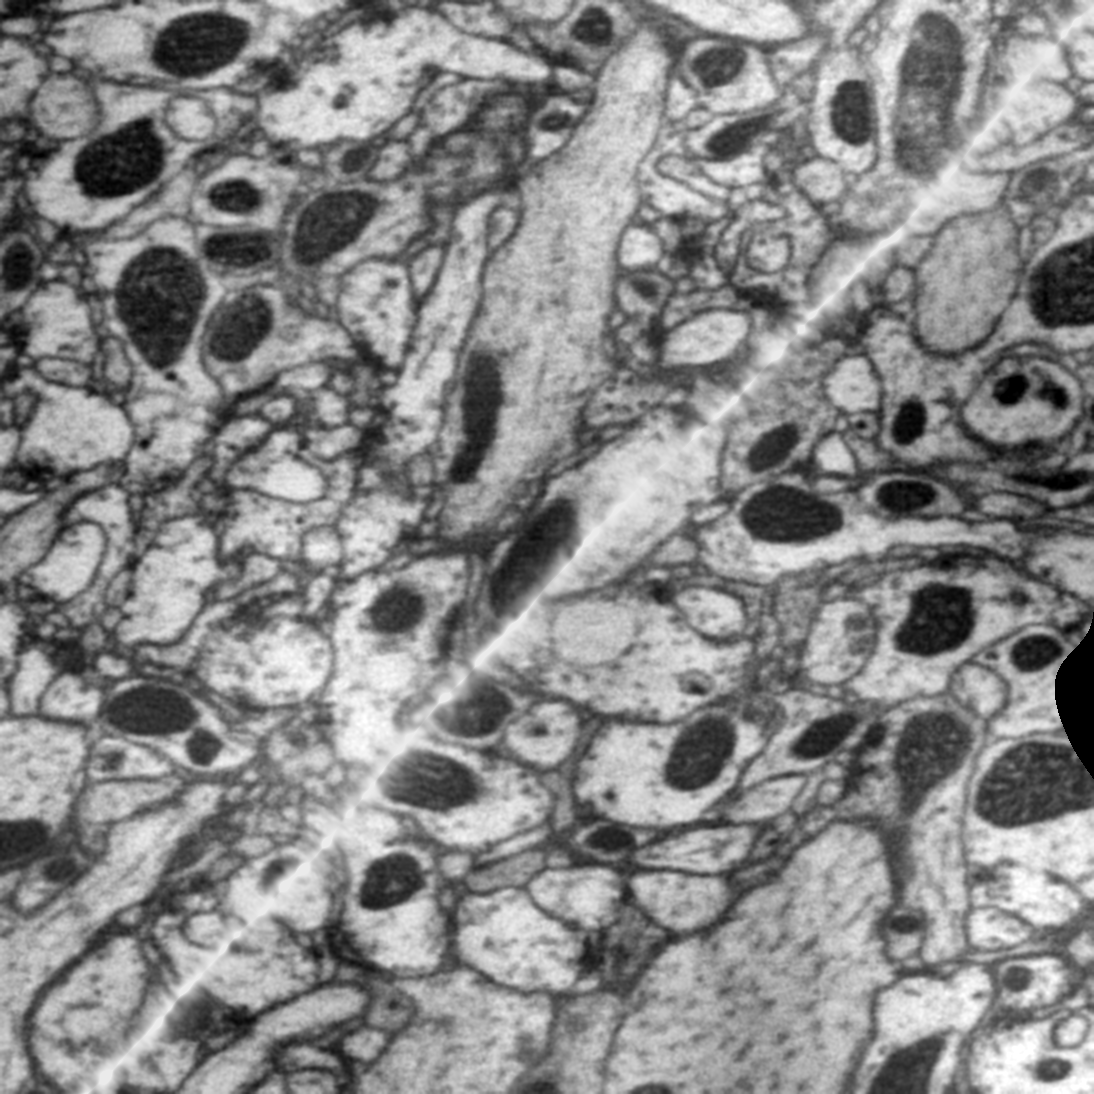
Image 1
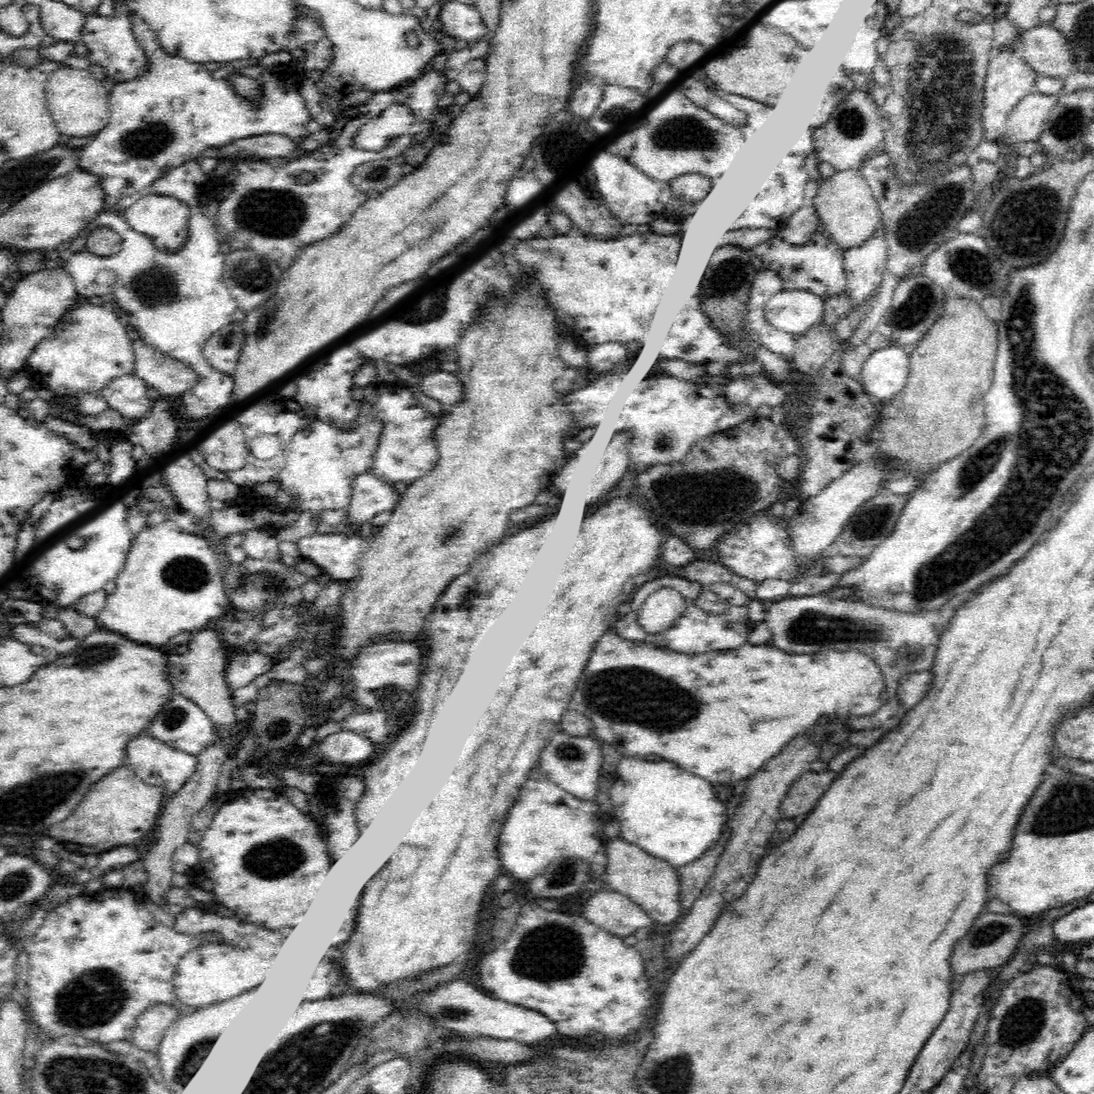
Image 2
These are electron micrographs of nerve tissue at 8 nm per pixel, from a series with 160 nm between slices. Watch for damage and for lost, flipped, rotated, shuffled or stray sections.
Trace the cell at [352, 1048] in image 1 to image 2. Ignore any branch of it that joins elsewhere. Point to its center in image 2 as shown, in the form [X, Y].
[391, 1079]

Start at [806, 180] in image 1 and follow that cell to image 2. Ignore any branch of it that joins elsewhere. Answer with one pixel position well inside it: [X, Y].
[845, 204]

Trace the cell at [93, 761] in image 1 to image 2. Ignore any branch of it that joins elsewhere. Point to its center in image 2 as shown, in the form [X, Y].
[159, 764]

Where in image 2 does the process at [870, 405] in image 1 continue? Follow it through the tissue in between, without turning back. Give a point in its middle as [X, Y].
[883, 377]

